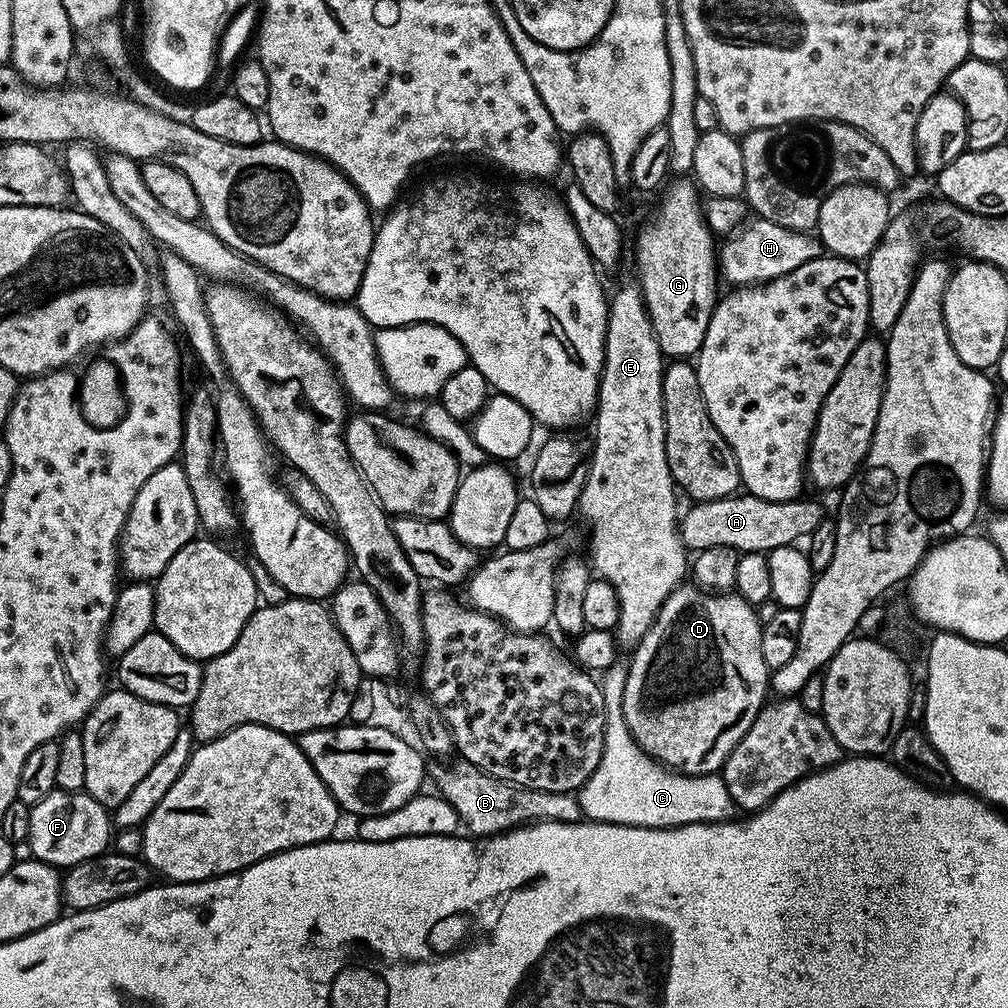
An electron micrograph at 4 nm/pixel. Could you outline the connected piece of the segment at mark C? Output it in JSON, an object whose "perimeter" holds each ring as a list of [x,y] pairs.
{"perimeter":[[[617,662],[599,681],[604,699],[604,745],[598,770],[578,789],[581,813],[598,824],[625,824],[639,828],[678,828],[691,824],[722,824],[734,812],[723,775],[686,776],[673,772],[648,756],[634,742],[622,714],[628,665]]]}

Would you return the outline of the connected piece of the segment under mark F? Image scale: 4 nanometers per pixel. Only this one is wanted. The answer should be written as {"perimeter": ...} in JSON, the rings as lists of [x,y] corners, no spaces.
{"perimeter":[[[56,788],[30,807],[28,839],[33,857],[57,870],[67,870],[109,851],[114,840],[114,820],[88,792],[67,792]]]}

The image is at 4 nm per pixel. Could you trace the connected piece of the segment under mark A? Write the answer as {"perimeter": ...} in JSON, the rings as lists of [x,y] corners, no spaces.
{"perimeter":[[[733,494],[721,500],[702,500],[691,505],[688,513],[681,515],[678,520],[680,541],[689,553],[695,554],[711,548],[732,548],[737,554],[746,552],[763,552],[765,554],[774,551],[778,546],[787,544],[795,545],[796,540],[808,538],[812,531],[826,519],[826,512],[820,504],[812,500],[797,498],[790,502],[766,502],[757,496],[747,494]]]}

